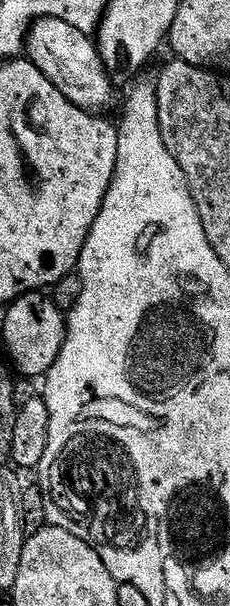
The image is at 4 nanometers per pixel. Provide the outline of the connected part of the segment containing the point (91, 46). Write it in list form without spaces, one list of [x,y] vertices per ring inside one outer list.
[[[40,17],[29,27],[27,60],[31,62],[75,107],[98,115],[113,101],[113,81],[105,70],[103,54],[97,50],[97,42],[82,29],[71,27],[63,19]]]

